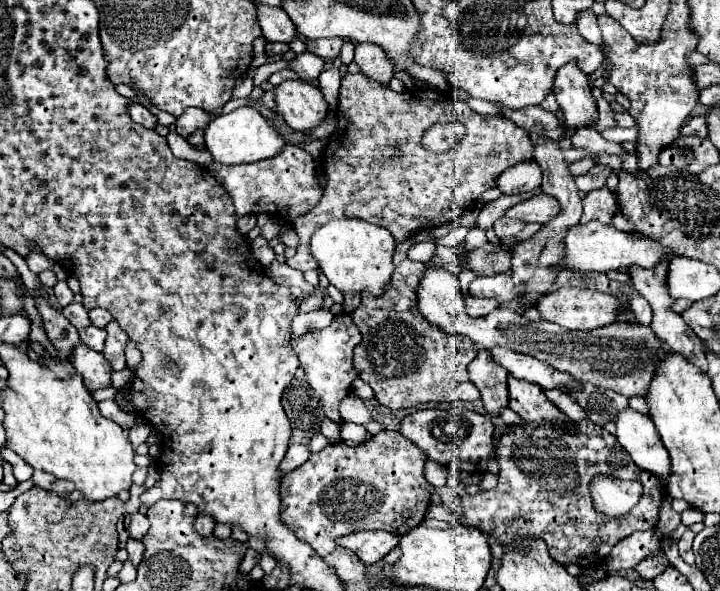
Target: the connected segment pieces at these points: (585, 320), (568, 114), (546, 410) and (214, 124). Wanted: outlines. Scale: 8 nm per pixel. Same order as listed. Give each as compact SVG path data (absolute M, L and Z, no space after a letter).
M562 287L556 289L552 293L546 293L544 297L540 297L540 305L536 305L538 313L542 319L552 321L556 325L562 325L566 329L596 329L602 325L610 325L616 321L616 309L618 309L618 301L616 297L608 295L608 293L600 293L600 291L592 291L592 289L578 289L578 287Z
M568 63L556 73L552 91L564 111L566 125L572 131L580 127L594 127L598 121L596 101L592 99L586 73L576 69L576 63Z
M508 373L508 405L528 423L556 423L564 431L572 429L572 421L564 417L560 409L546 399L540 385L514 379L510 373Z
M240 107L228 115L218 115L210 121L204 131L206 149L210 151L212 159L220 165L240 165L240 163L254 163L262 159L270 159L282 151L286 145L272 125L252 107Z

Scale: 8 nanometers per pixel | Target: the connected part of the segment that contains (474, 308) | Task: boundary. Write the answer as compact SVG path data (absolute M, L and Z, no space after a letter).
M464 293L464 305L466 305L466 313L470 317L484 317L492 309L498 307L498 303L492 299L478 299L478 297L472 297L468 293Z

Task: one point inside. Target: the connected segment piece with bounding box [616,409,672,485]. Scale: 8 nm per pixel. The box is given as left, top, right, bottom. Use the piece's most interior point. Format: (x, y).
(637, 435)

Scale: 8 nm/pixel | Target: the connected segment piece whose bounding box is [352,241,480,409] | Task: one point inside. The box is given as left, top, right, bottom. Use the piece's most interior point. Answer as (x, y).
(407, 361)

